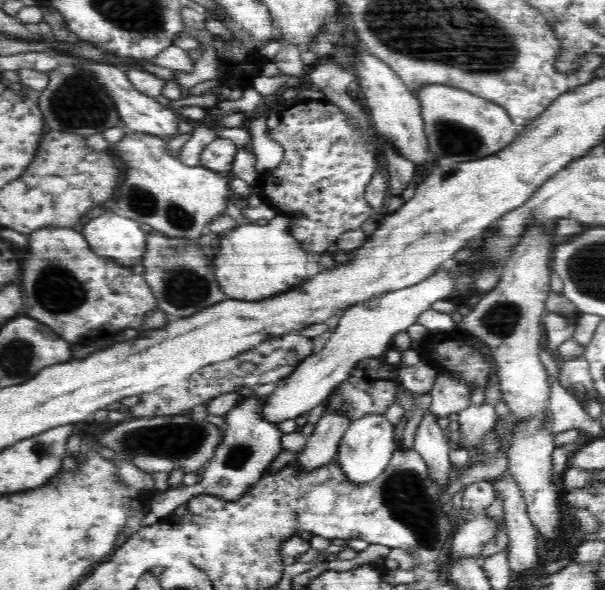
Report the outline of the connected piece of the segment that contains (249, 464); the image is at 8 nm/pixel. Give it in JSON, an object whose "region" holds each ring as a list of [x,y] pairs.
{"region":[[[263,394],[258,396],[243,397],[241,401],[238,401],[230,410],[225,411],[222,415],[225,419],[225,424],[228,424],[226,428],[226,434],[222,438],[222,443],[214,451],[214,456],[210,462],[204,466],[202,474],[202,480],[191,486],[183,485],[178,488],[168,488],[162,494],[153,494],[150,496],[149,512],[145,514],[141,524],[152,525],[157,519],[161,519],[162,516],[170,515],[174,513],[174,509],[178,508],[180,504],[188,503],[194,496],[214,496],[215,499],[223,501],[230,501],[230,503],[240,500],[242,496],[246,494],[261,479],[262,474],[269,470],[270,464],[274,462],[277,454],[282,448],[282,431],[278,429],[278,423],[263,422],[261,416],[259,416],[259,408],[263,403]]]}

